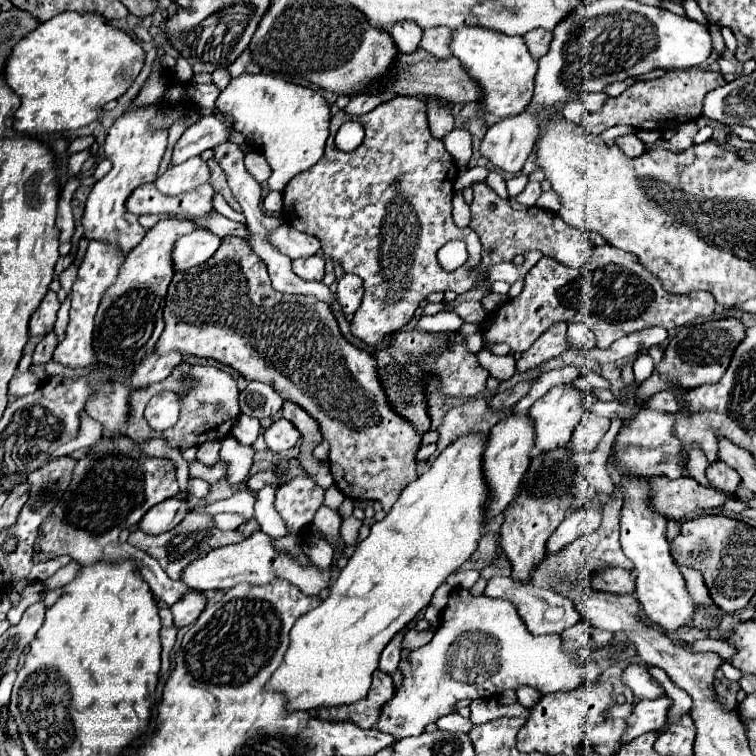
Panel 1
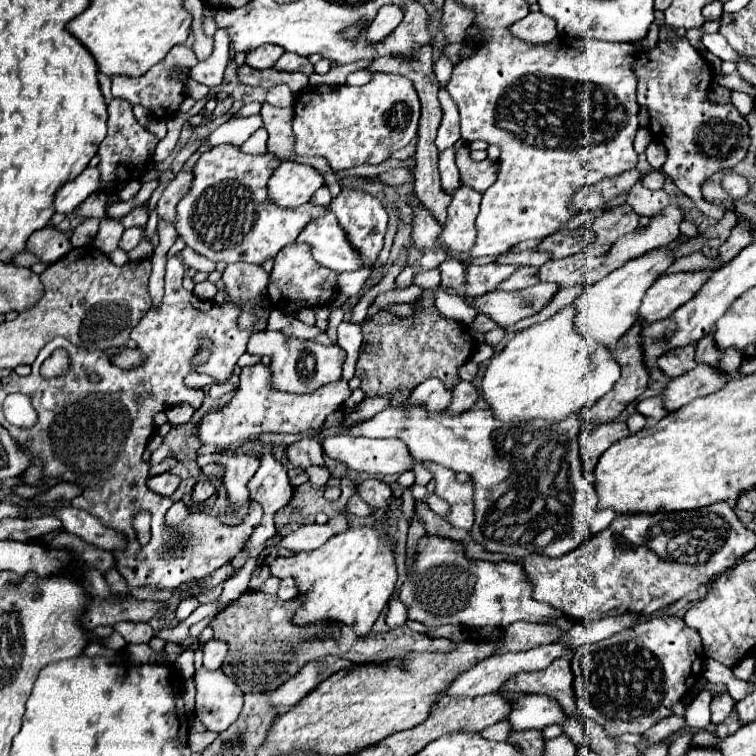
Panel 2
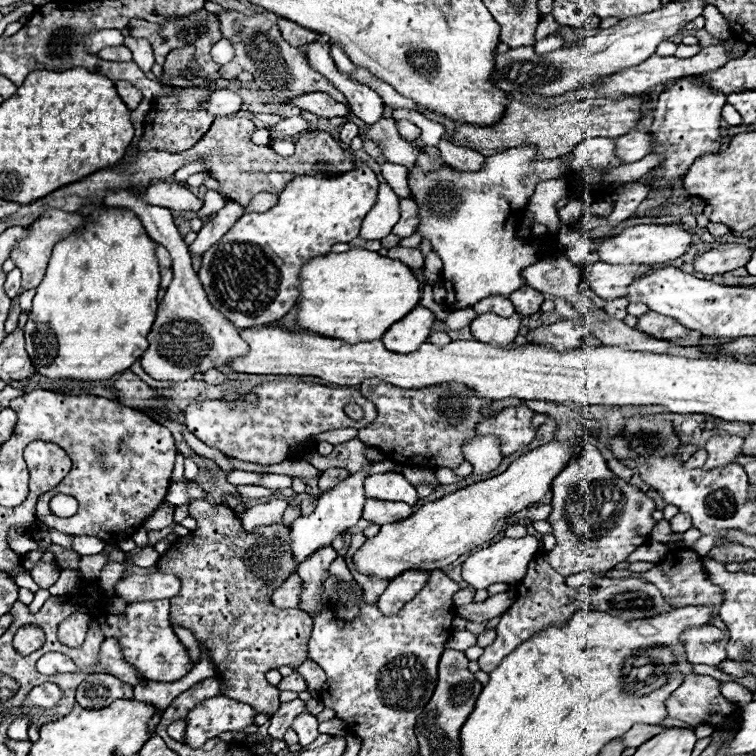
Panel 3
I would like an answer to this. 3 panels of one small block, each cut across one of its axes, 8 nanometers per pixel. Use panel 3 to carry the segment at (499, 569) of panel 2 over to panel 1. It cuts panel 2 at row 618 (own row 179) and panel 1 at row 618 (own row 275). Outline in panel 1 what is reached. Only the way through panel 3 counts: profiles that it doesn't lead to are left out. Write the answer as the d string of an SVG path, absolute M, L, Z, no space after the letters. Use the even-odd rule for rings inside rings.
M454 590L442 610L440 626L434 638L410 652L408 660L400 662L404 684L396 688L394 698L382 708L378 730L392 734L396 740L420 736L430 722L450 714L454 704L464 698L500 698L504 690L530 686L540 694L574 690L582 678L598 680L602 668L592 656L584 662L582 654L564 650L560 634L534 636L508 600L472 596L470 590Z

